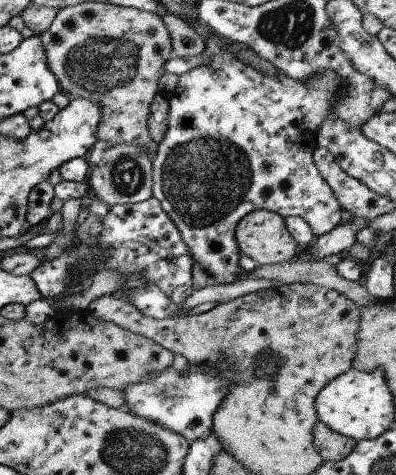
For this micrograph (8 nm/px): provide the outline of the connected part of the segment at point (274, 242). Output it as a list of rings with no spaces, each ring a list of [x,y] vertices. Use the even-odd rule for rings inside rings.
[[[273,211],[250,212],[239,221],[234,233],[241,254],[252,258],[258,265],[283,264],[297,254],[297,242],[287,230],[284,218]]]

